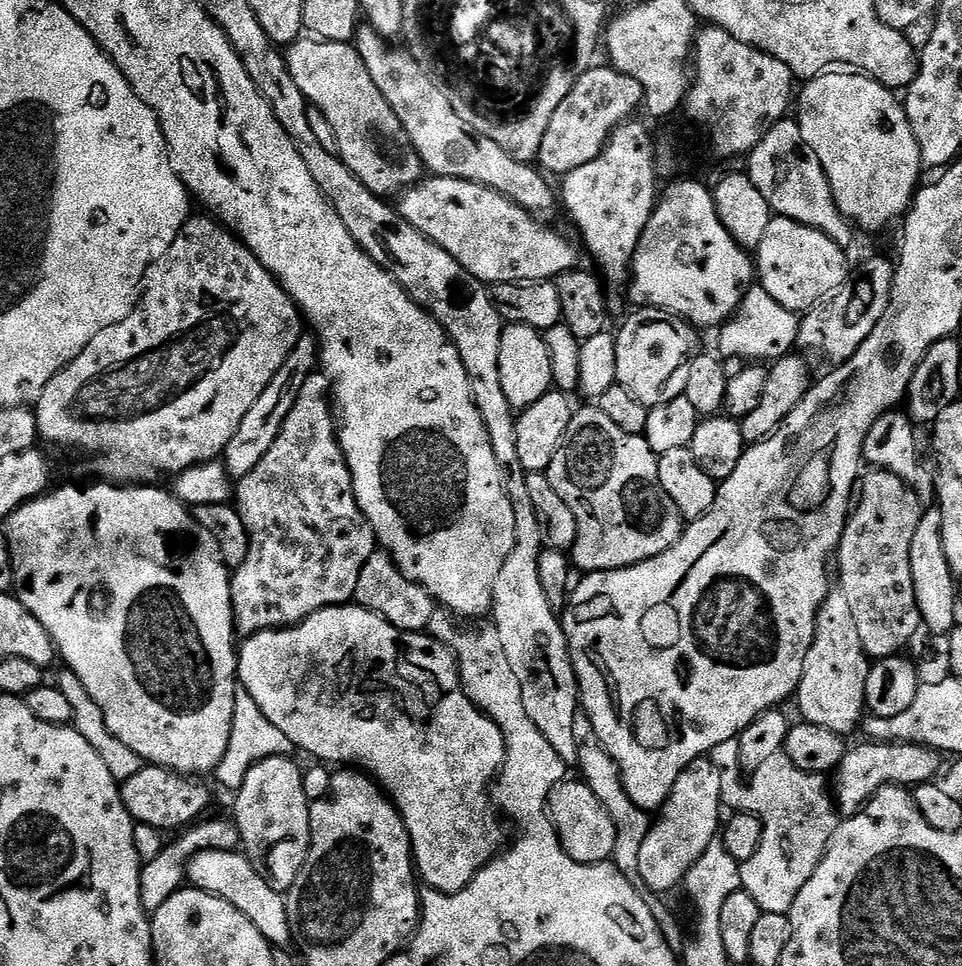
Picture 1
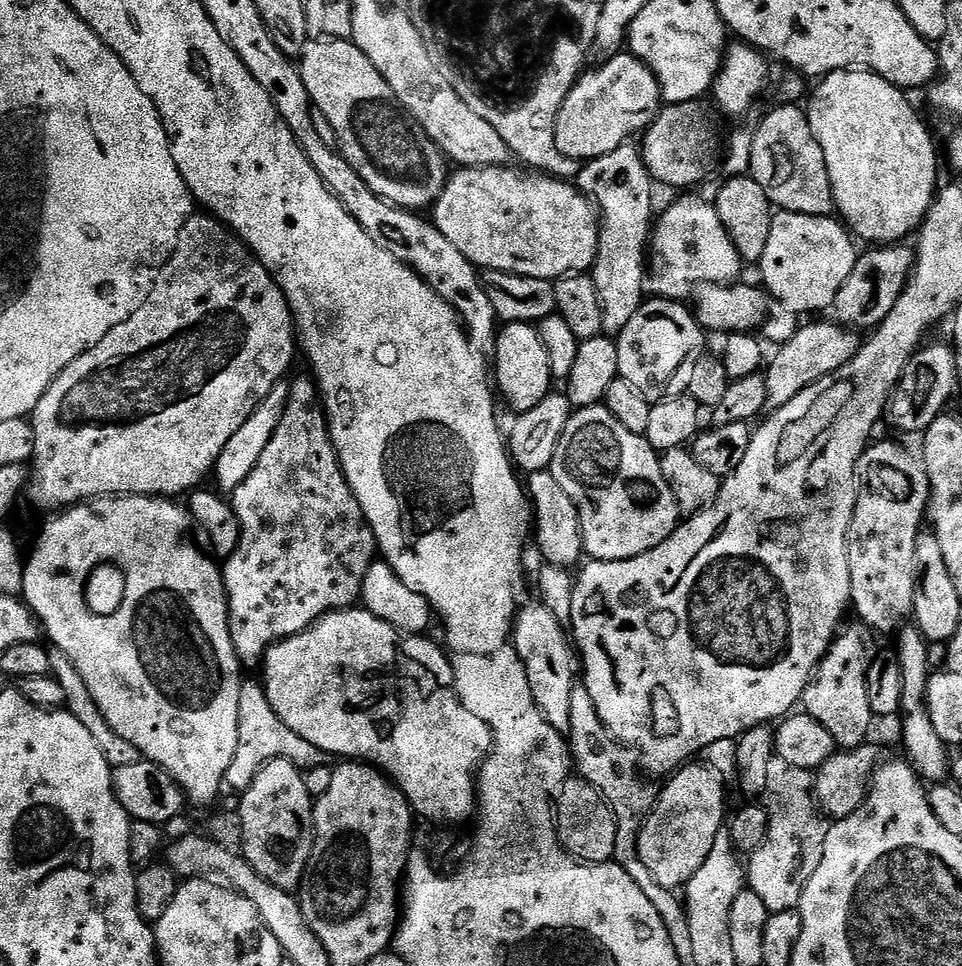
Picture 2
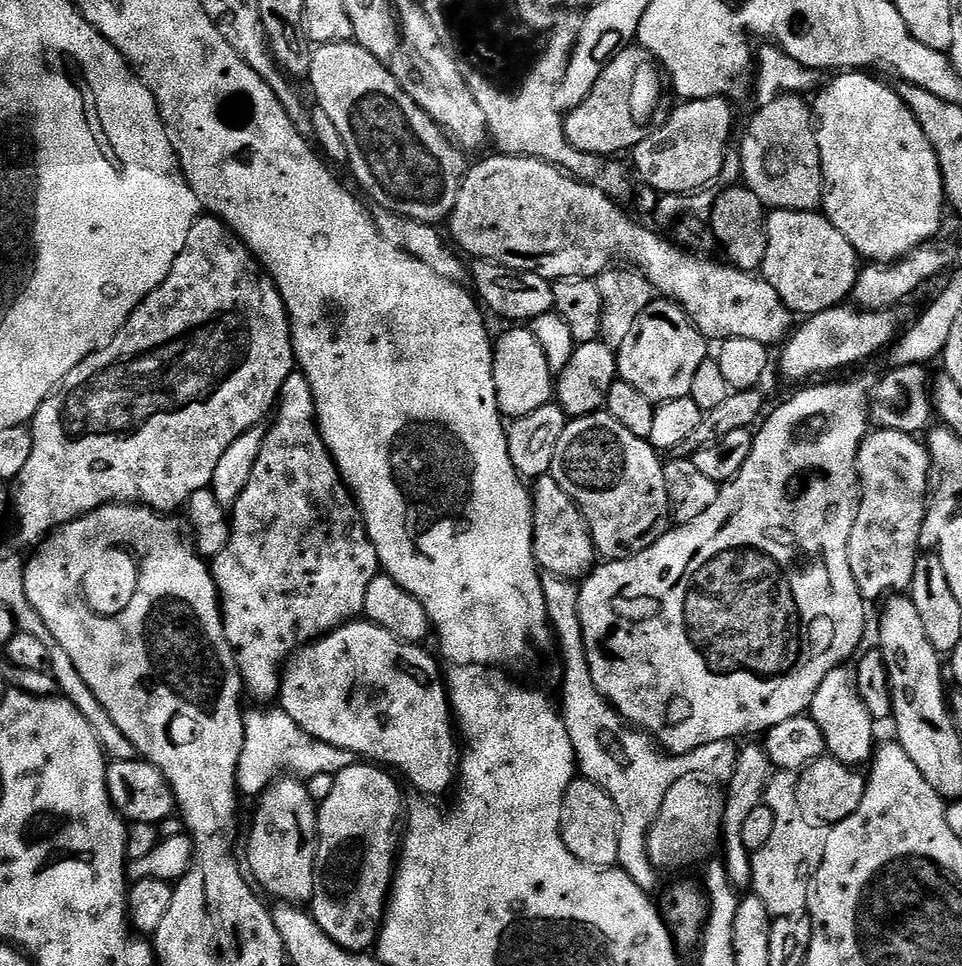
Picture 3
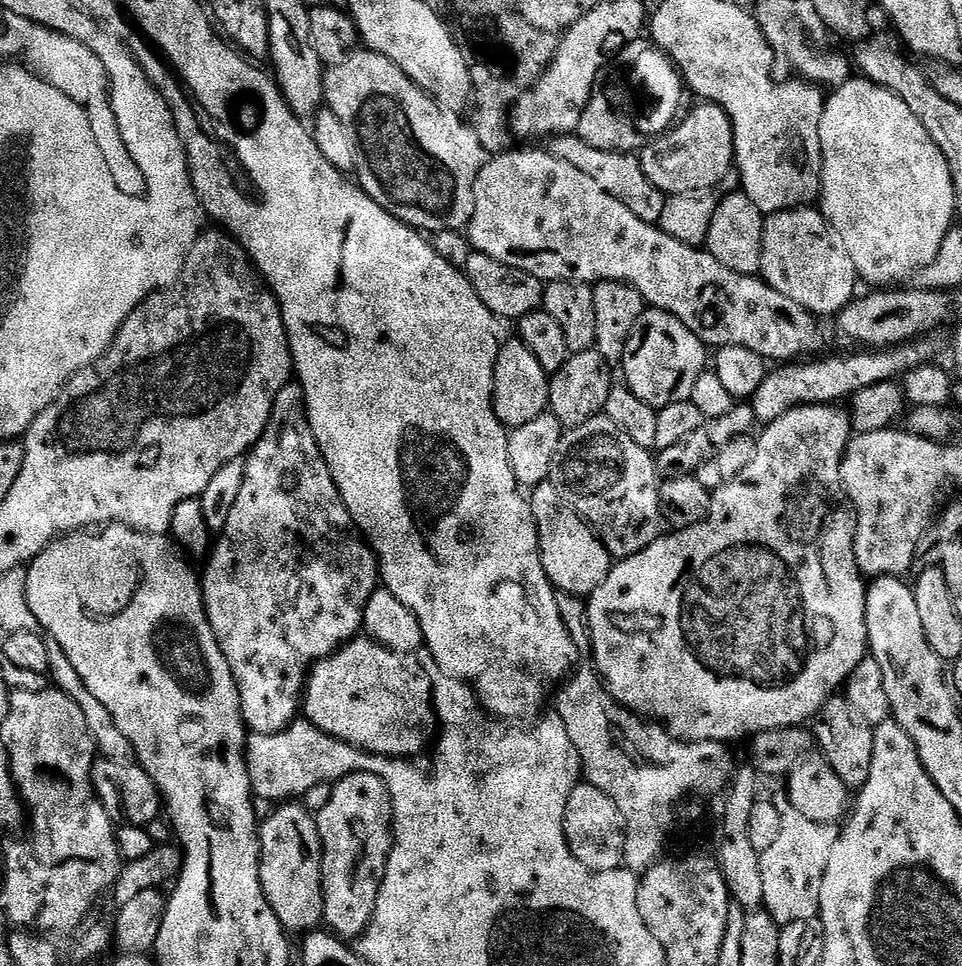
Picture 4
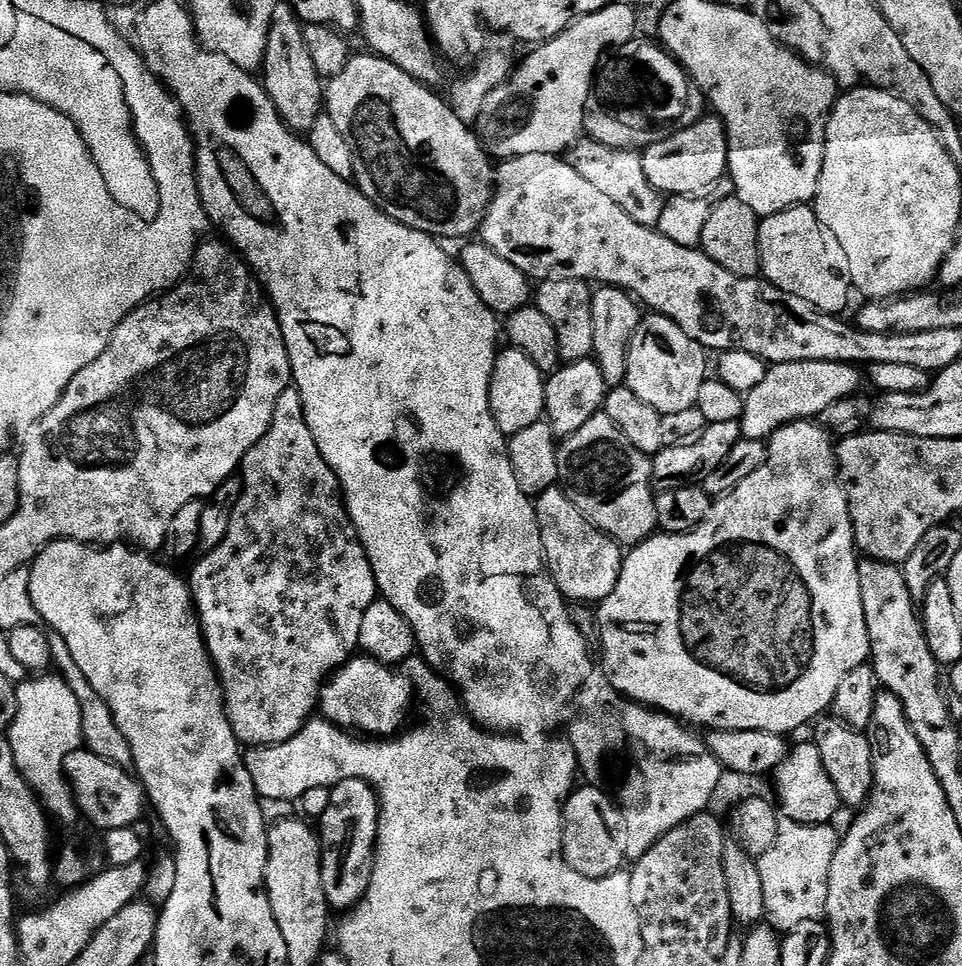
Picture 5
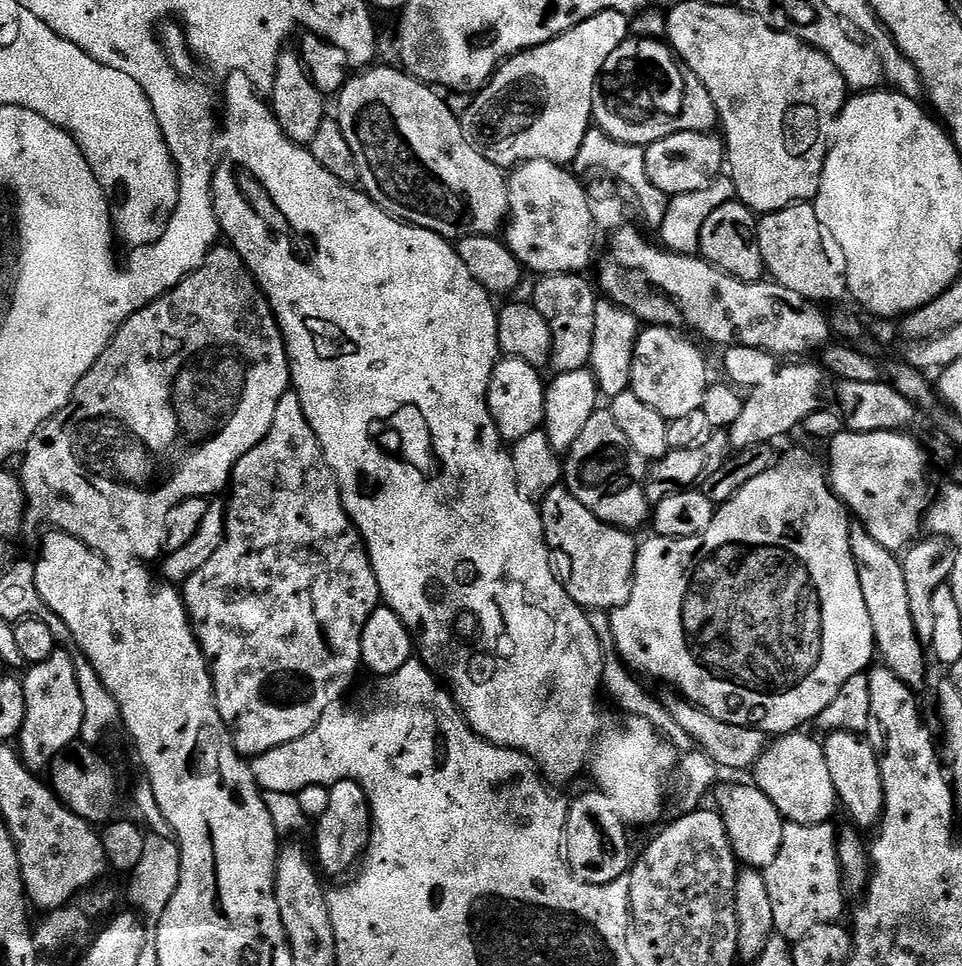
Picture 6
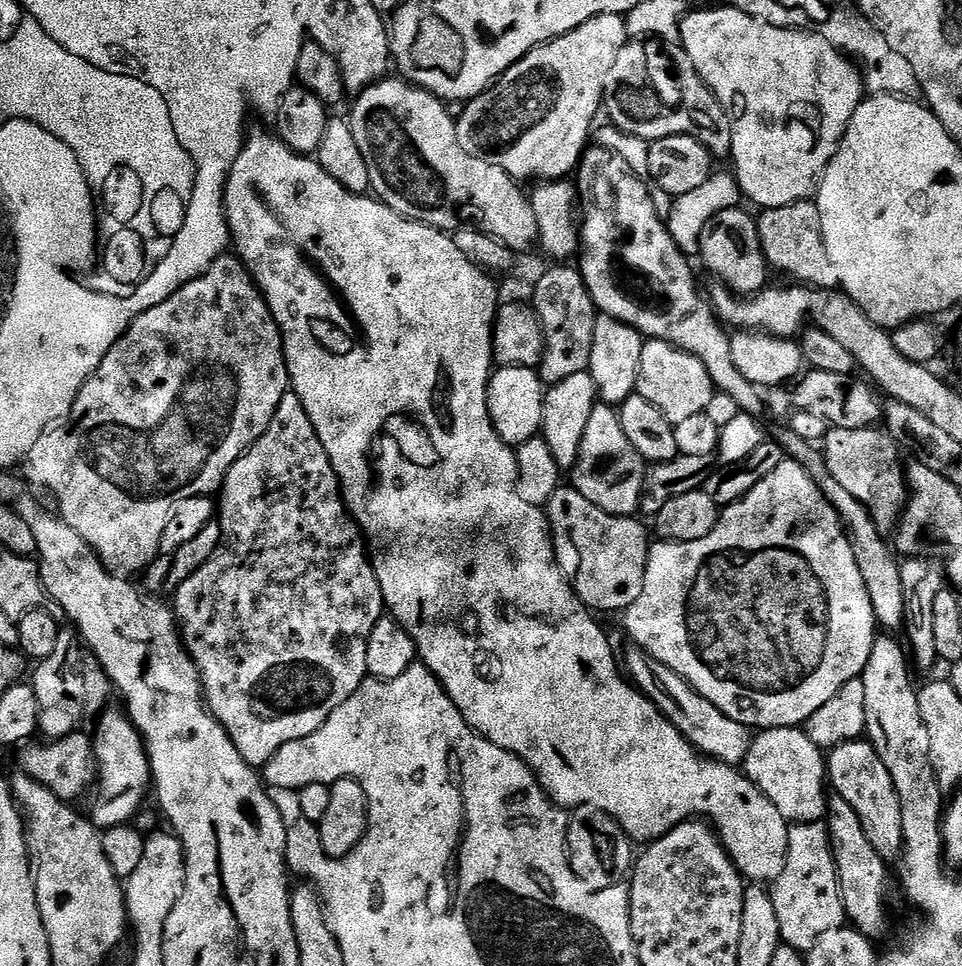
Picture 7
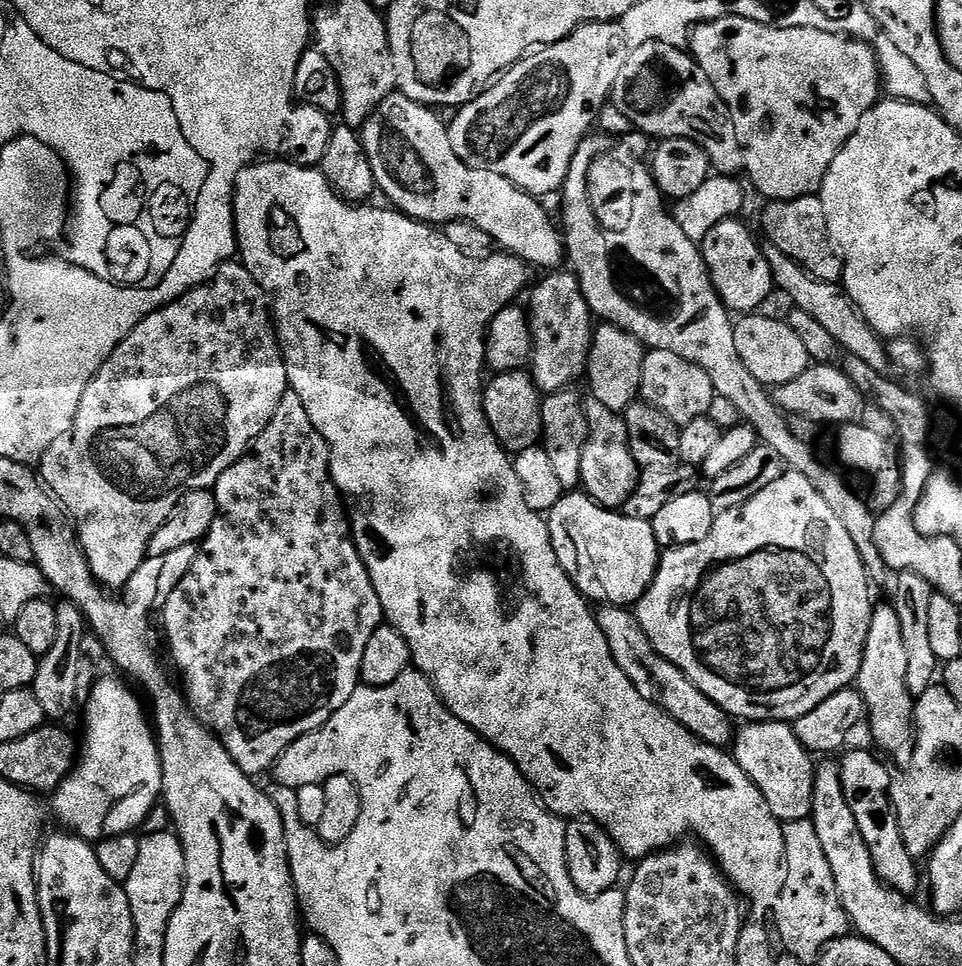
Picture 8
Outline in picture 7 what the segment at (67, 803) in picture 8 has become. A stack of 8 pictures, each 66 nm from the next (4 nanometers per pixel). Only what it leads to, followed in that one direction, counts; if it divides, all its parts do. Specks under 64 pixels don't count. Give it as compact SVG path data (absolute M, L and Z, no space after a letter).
M105 711L99 717L94 740L98 783L94 788L96 797L92 800L90 819L100 830L129 823L131 816L143 806L144 799L150 796L152 784L152 767L140 731L123 711L112 711Z

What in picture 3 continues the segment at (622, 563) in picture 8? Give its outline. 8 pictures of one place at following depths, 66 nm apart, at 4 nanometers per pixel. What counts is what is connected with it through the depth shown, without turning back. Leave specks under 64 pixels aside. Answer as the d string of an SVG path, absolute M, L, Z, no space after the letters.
M549 474L535 481L530 495L534 522L532 555L536 557L537 565L547 575L560 576L561 579L571 582L587 576L597 563L598 553L592 544L588 523L584 521L584 515L570 498L570 494L566 494L566 490L562 490L562 486L558 486L555 478Z

